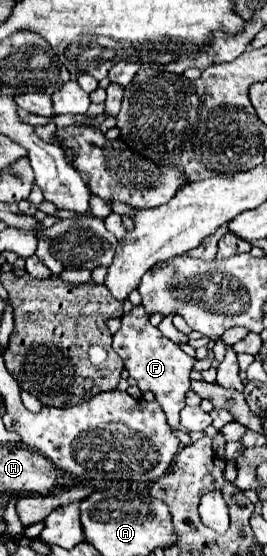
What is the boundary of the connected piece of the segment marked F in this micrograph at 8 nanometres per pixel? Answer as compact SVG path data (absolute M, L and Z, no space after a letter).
M135 306L129 314L121 318L121 322L121 328L113 334L113 350L123 358L129 376L137 382L141 392L151 390L155 394L157 402L163 406L163 412L167 414L169 426L188 433L179 424L179 413L185 408L185 394L191 388L191 356L185 354L169 338L165 338L155 326L151 326L143 306Z

